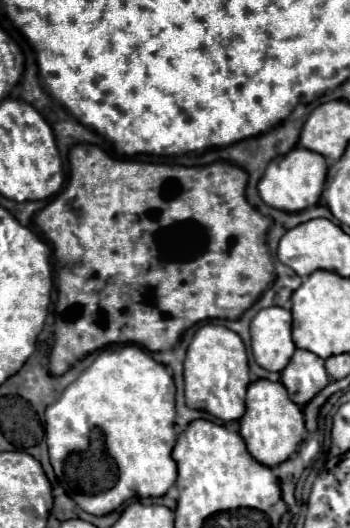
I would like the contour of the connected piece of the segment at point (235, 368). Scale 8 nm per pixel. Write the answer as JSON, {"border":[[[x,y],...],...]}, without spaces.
{"border":[[[203,325],[195,333],[185,357],[185,401],[191,409],[207,411],[221,421],[241,419],[249,385],[247,353],[241,337],[223,325]]]}

